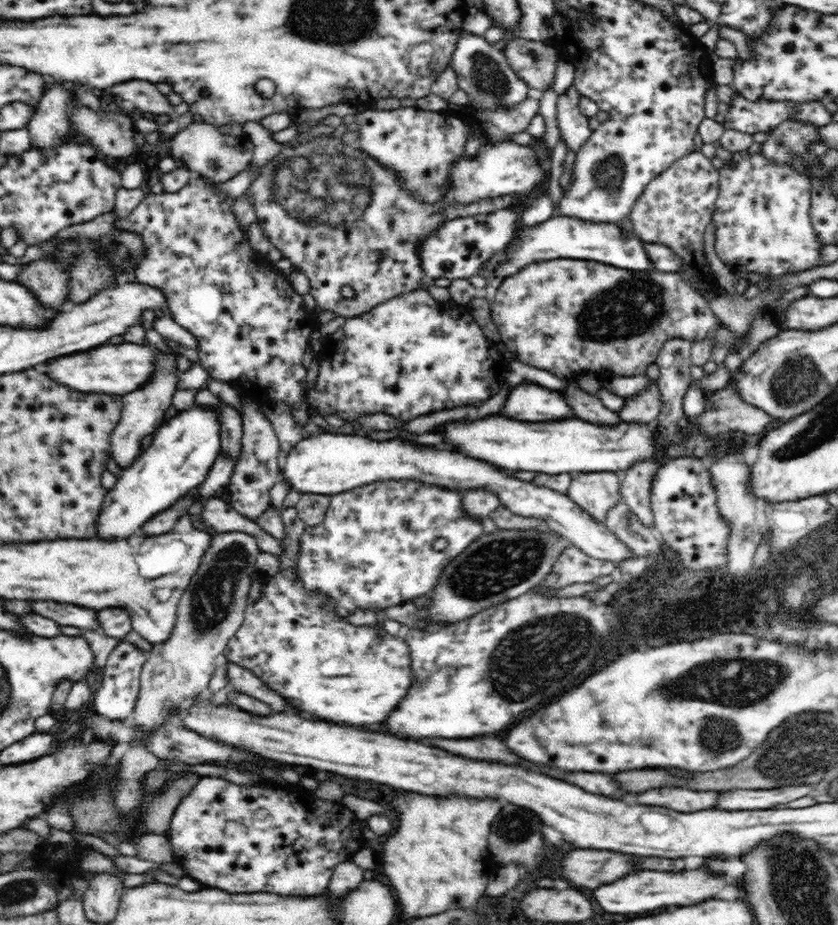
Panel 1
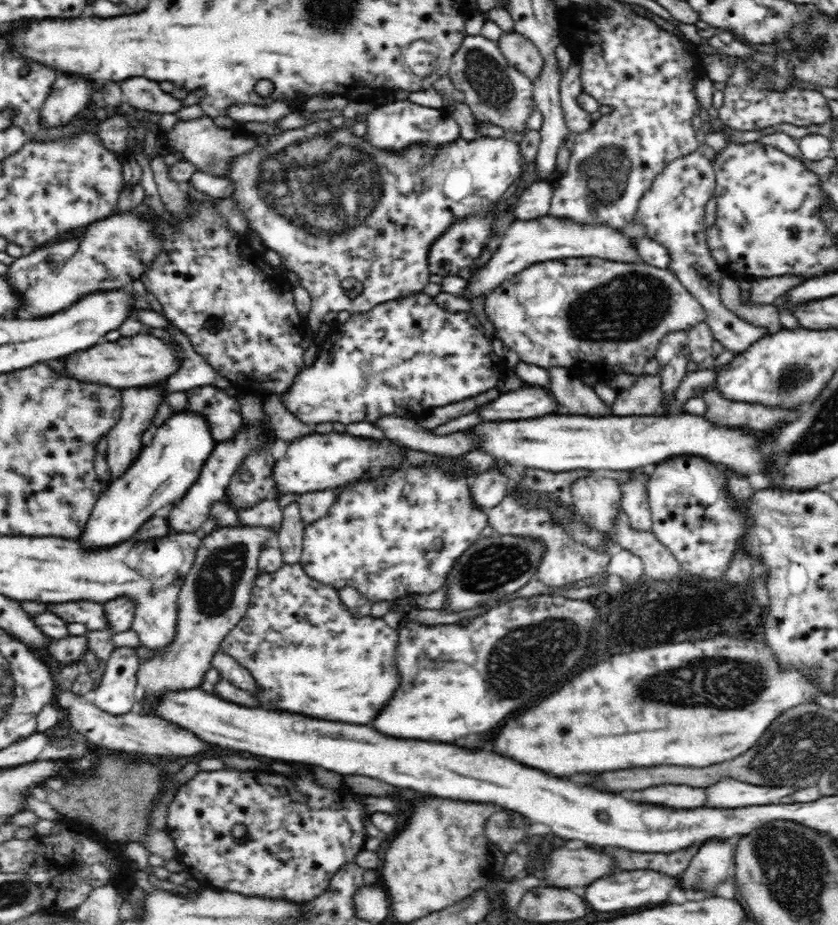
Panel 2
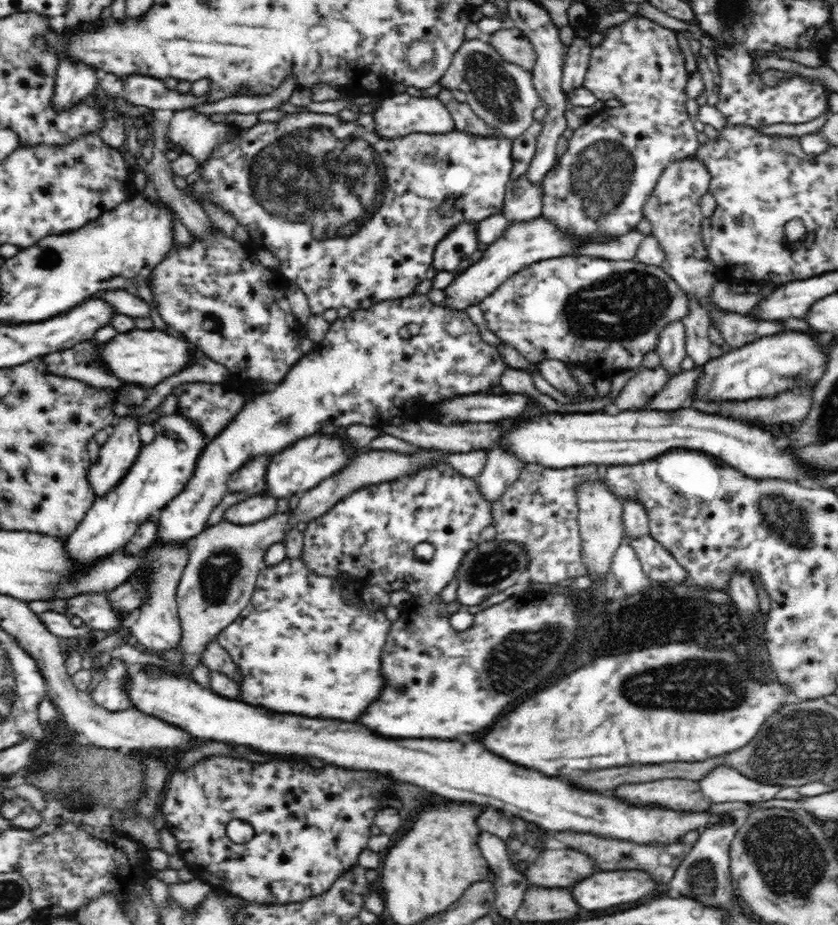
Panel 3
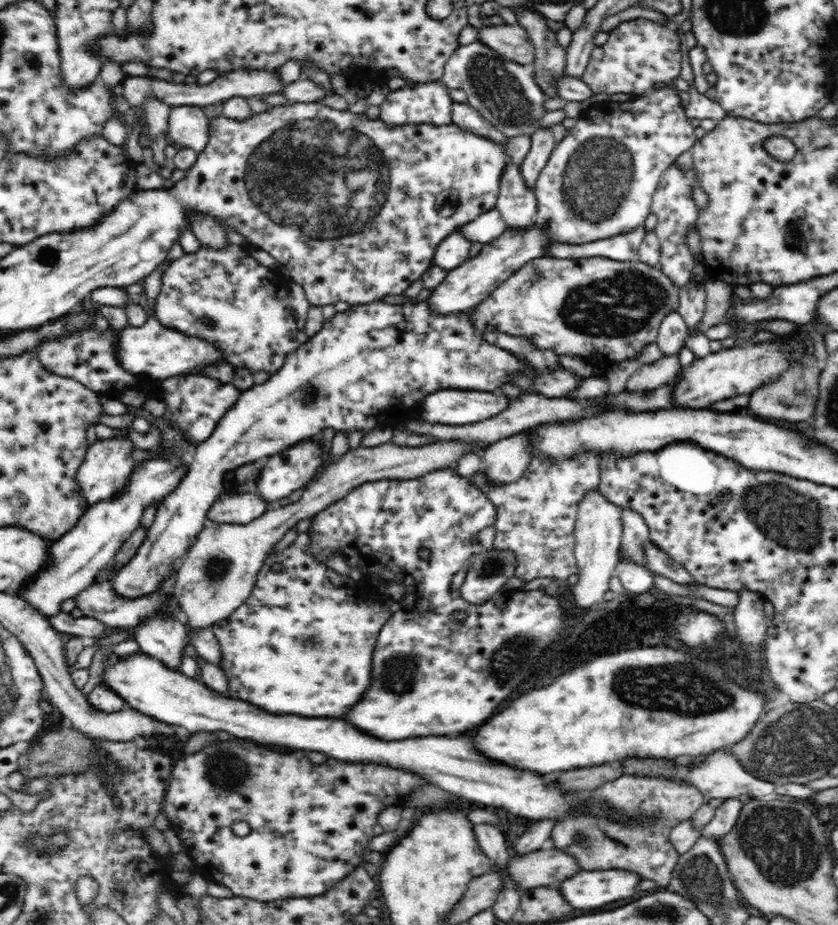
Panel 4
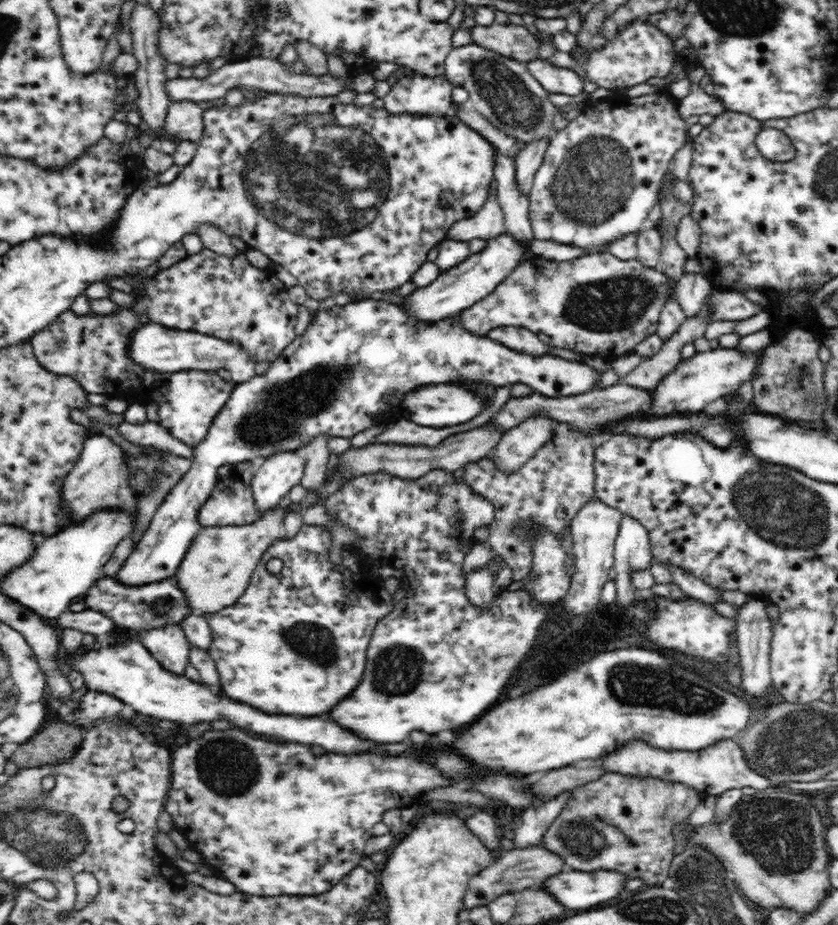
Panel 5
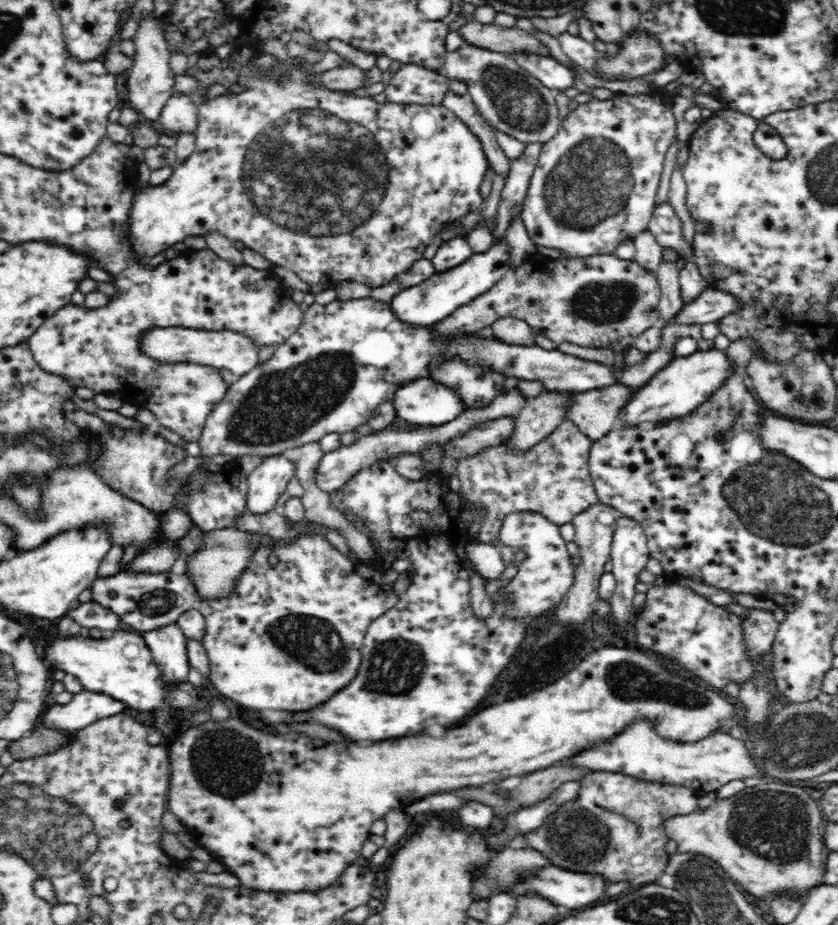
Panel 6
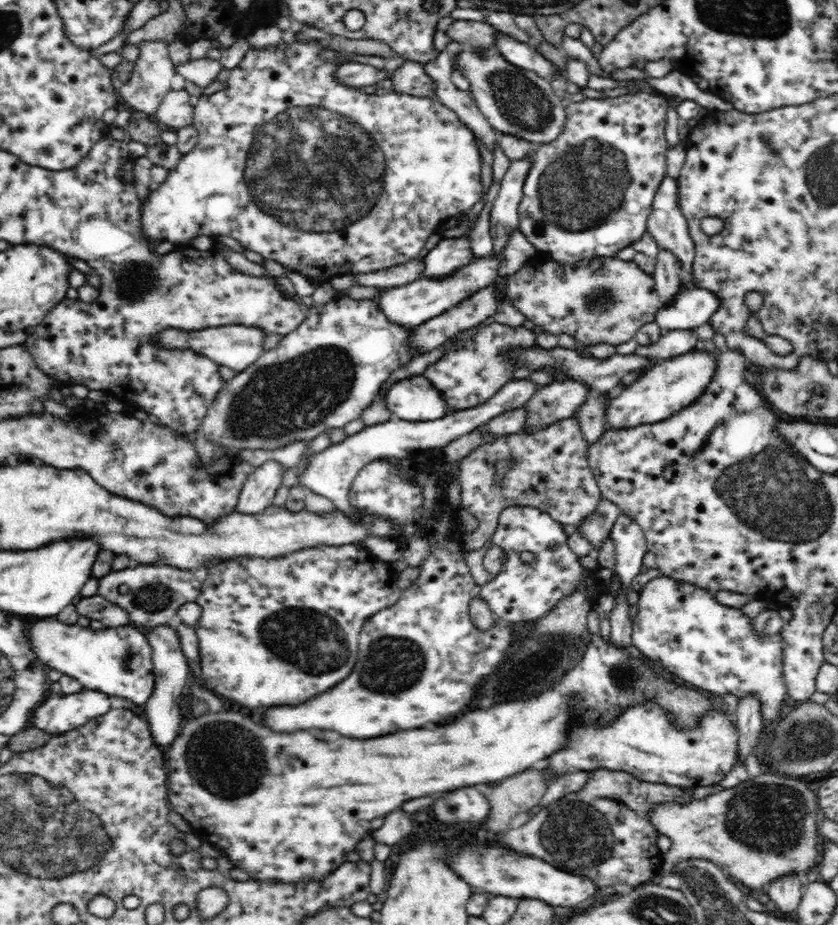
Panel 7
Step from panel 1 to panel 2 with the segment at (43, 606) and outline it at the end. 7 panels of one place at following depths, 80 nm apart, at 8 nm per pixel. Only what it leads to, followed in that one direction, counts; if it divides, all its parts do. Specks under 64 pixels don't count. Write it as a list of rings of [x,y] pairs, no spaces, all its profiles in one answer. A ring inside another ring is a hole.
[[[91,600],[64,602],[64,604],[48,604],[48,612],[60,617],[62,621],[79,622],[88,631],[114,631],[108,625],[108,617],[104,615],[104,605]]]

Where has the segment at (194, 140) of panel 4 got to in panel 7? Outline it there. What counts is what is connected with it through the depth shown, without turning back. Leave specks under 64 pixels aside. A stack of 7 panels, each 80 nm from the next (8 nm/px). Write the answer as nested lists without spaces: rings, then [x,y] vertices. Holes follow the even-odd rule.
[[[185,89],[170,90],[160,106],[156,108],[153,119],[169,130],[177,130],[190,126],[194,122],[193,104],[190,103],[190,95]]]

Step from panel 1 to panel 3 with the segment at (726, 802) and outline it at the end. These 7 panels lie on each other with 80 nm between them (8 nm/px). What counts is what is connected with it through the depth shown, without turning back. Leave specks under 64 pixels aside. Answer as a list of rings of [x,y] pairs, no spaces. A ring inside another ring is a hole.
[[[716,767],[698,780],[704,798],[711,804],[724,802],[746,802],[752,804],[766,803],[774,800],[782,790],[780,785],[770,785],[750,780],[732,767]]]

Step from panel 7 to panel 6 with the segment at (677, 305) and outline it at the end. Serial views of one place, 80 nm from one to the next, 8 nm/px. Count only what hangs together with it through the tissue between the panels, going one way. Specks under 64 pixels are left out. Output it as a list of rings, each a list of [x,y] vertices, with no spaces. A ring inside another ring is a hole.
[[[709,287],[696,300],[692,300],[688,304],[683,302],[682,310],[670,323],[687,325],[716,323],[720,318],[724,318],[732,312],[738,312],[740,308],[742,308],[742,303],[734,295]]]

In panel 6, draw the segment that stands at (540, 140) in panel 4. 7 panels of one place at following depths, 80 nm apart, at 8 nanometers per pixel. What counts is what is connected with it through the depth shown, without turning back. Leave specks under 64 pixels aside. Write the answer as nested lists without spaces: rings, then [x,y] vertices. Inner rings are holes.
[[[527,143],[520,158],[511,159],[509,174],[498,204],[497,218],[494,219],[494,240],[504,241],[506,229],[510,221],[520,216],[528,186],[539,162],[543,144]]]

